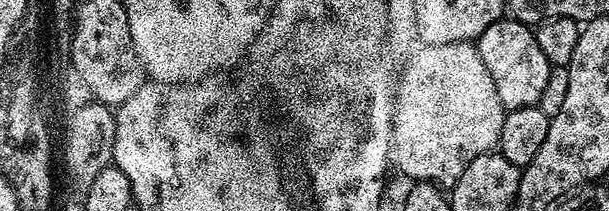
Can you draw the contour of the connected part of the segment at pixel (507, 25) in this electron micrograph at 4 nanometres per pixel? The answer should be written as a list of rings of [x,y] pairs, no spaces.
[[[503,19],[492,23],[488,31],[481,33],[476,44],[480,59],[484,59],[484,67],[488,67],[488,75],[492,75],[492,83],[496,83],[500,103],[504,103],[507,111],[540,105],[551,65],[540,51],[535,30],[531,26],[513,19]]]

